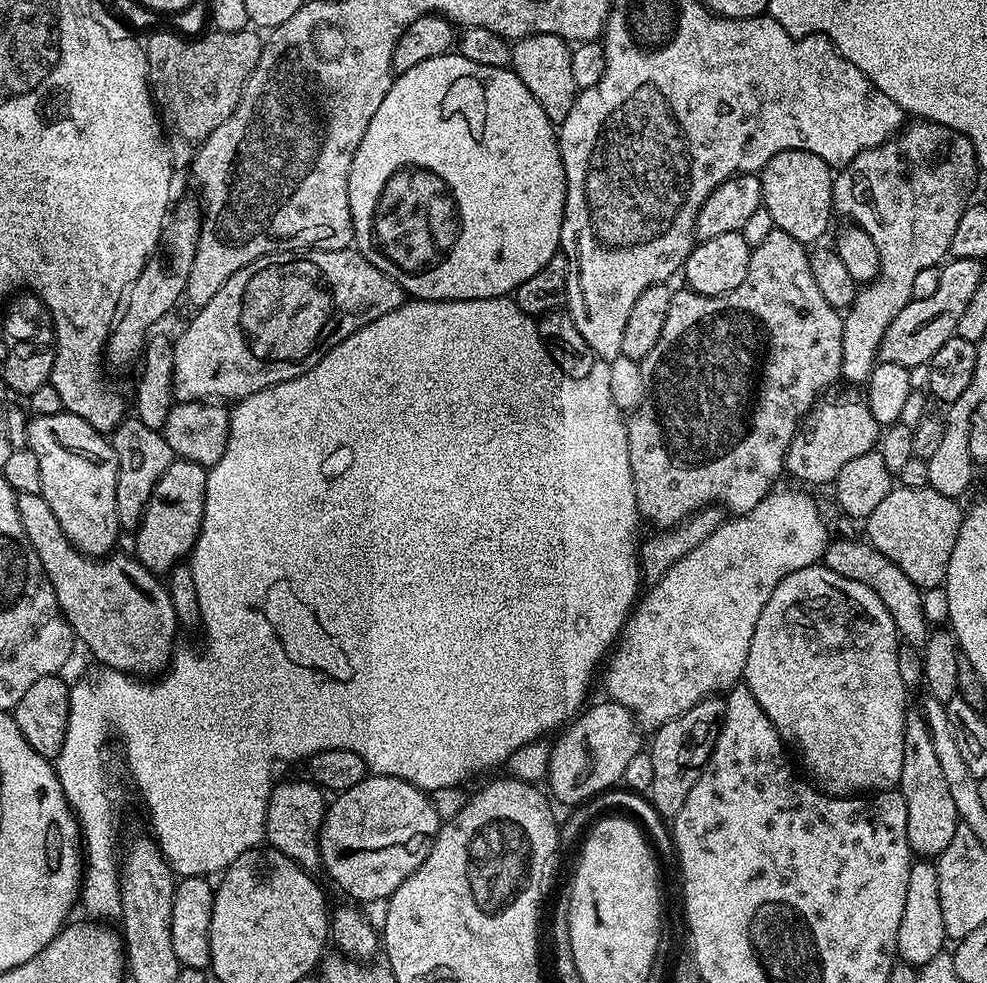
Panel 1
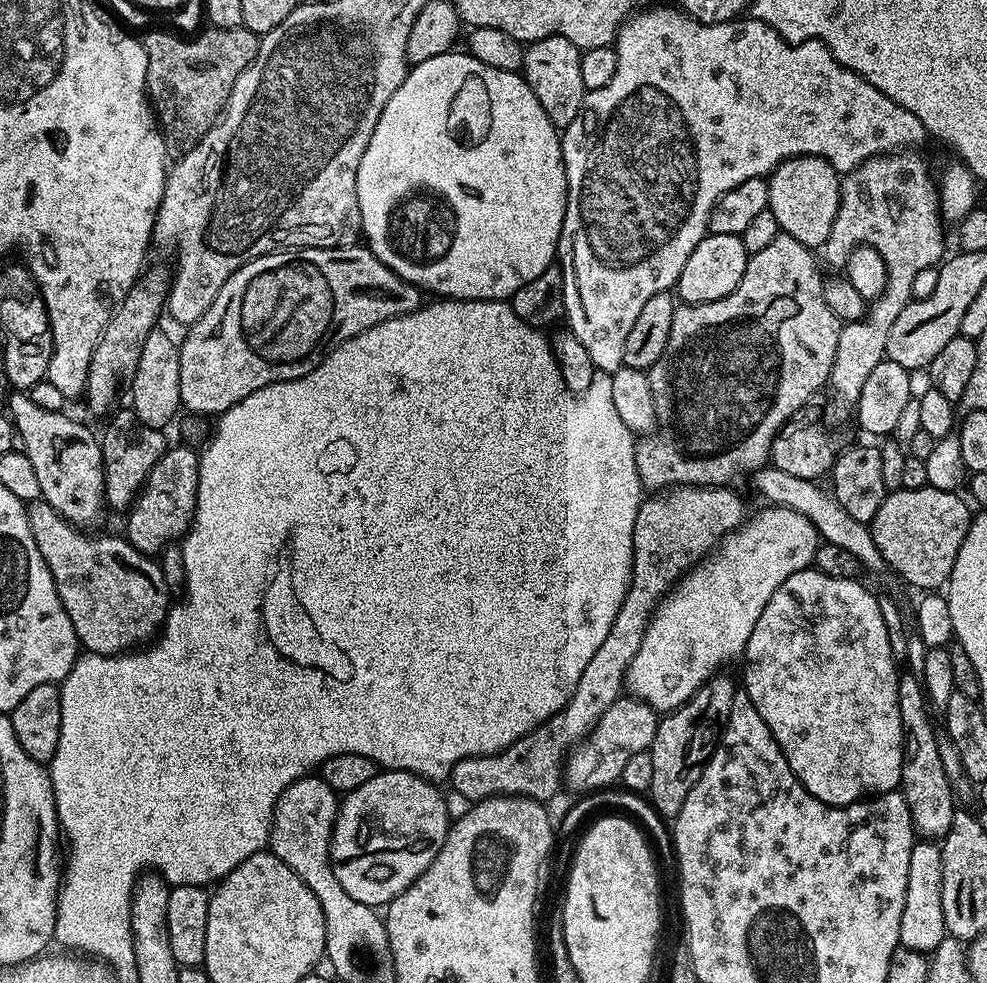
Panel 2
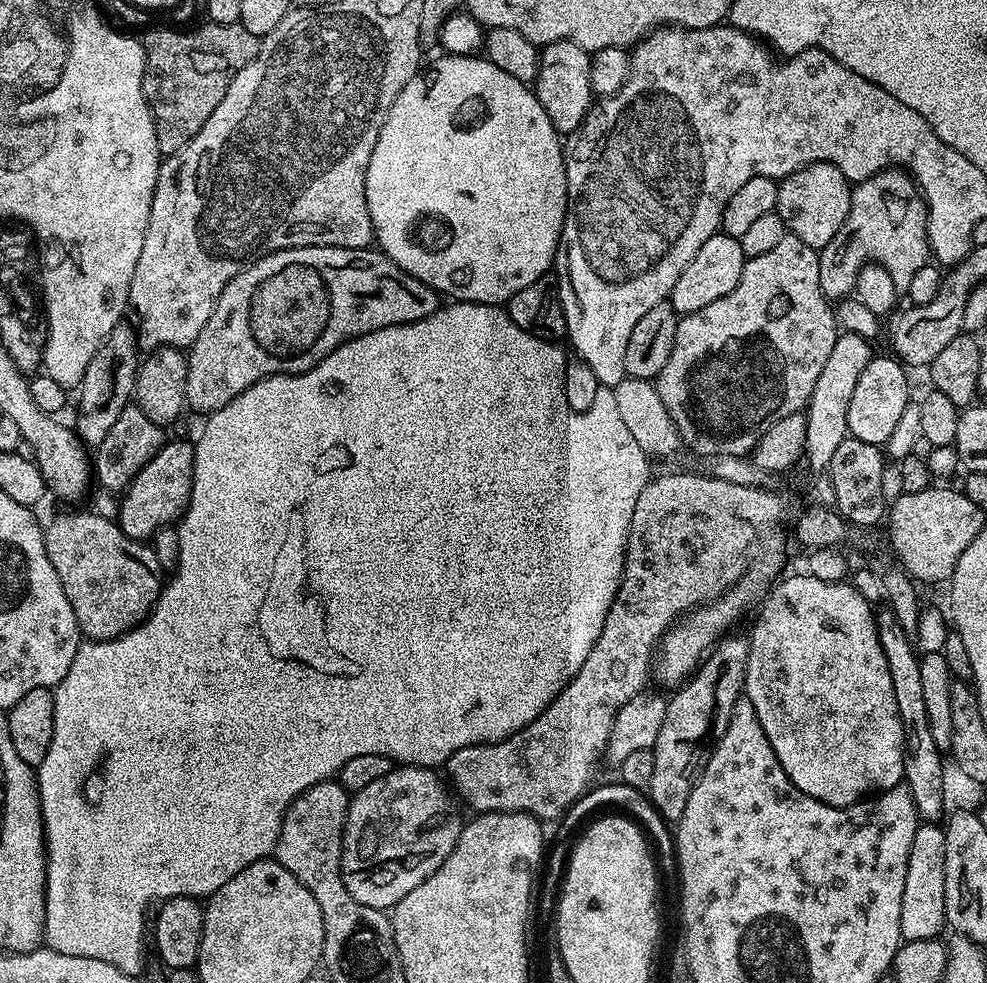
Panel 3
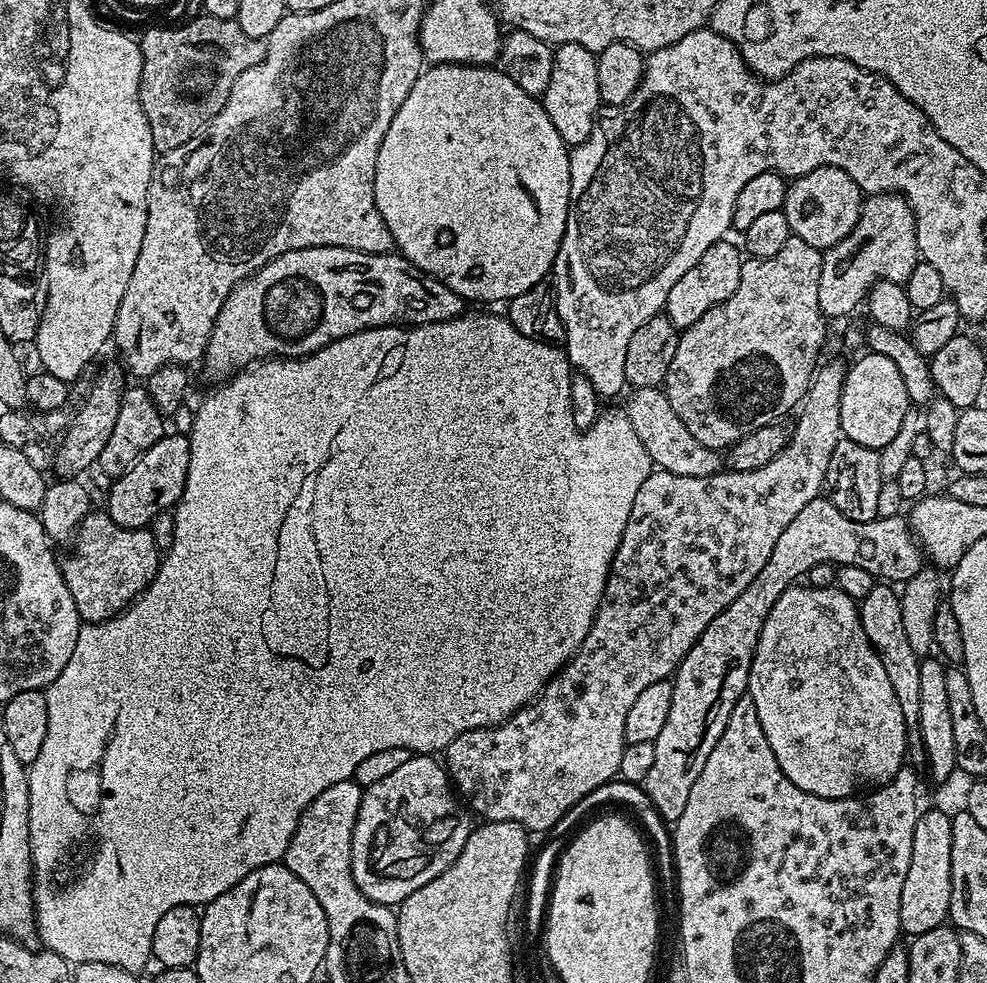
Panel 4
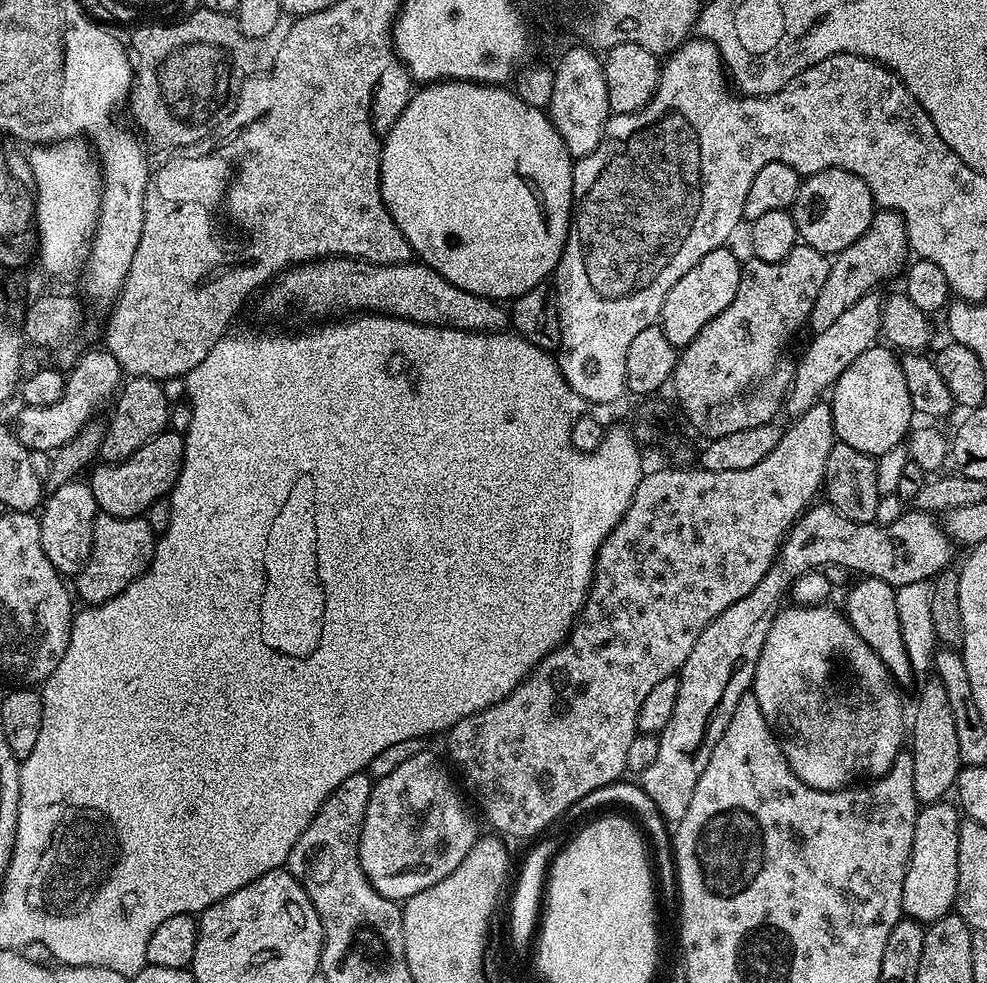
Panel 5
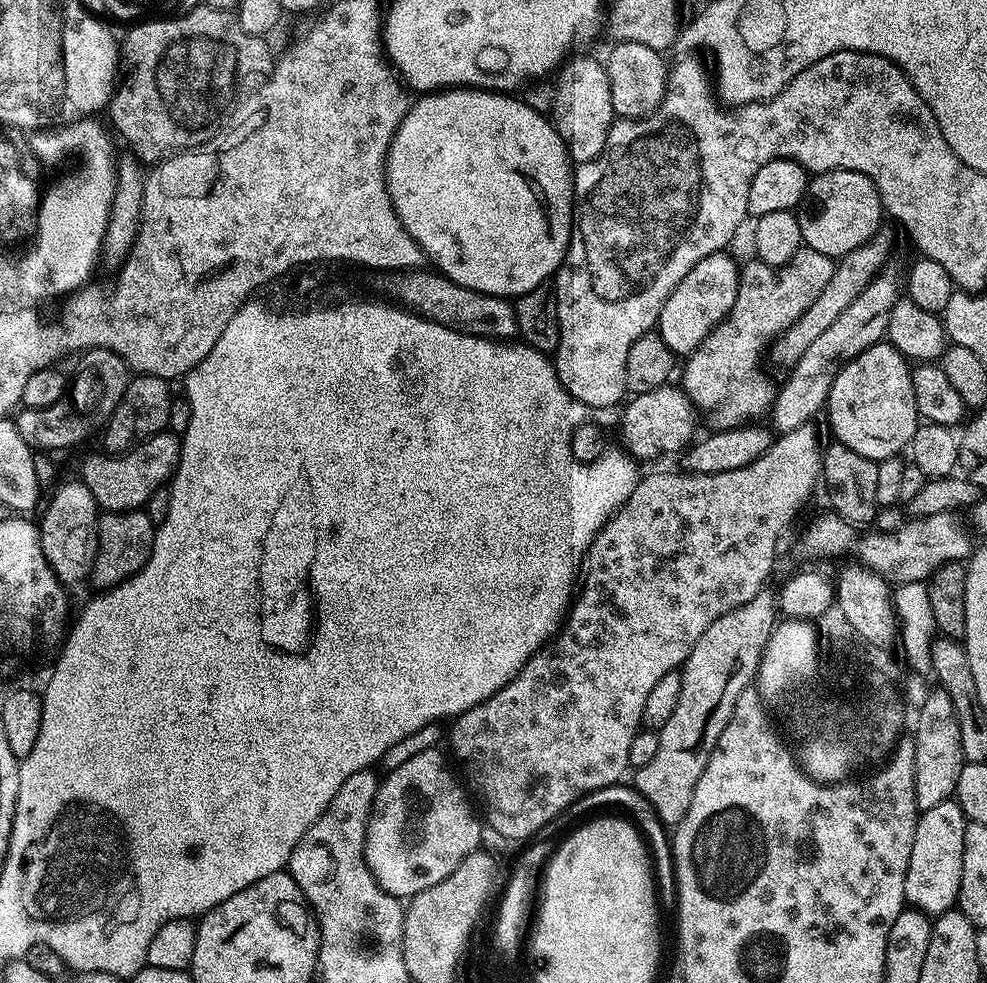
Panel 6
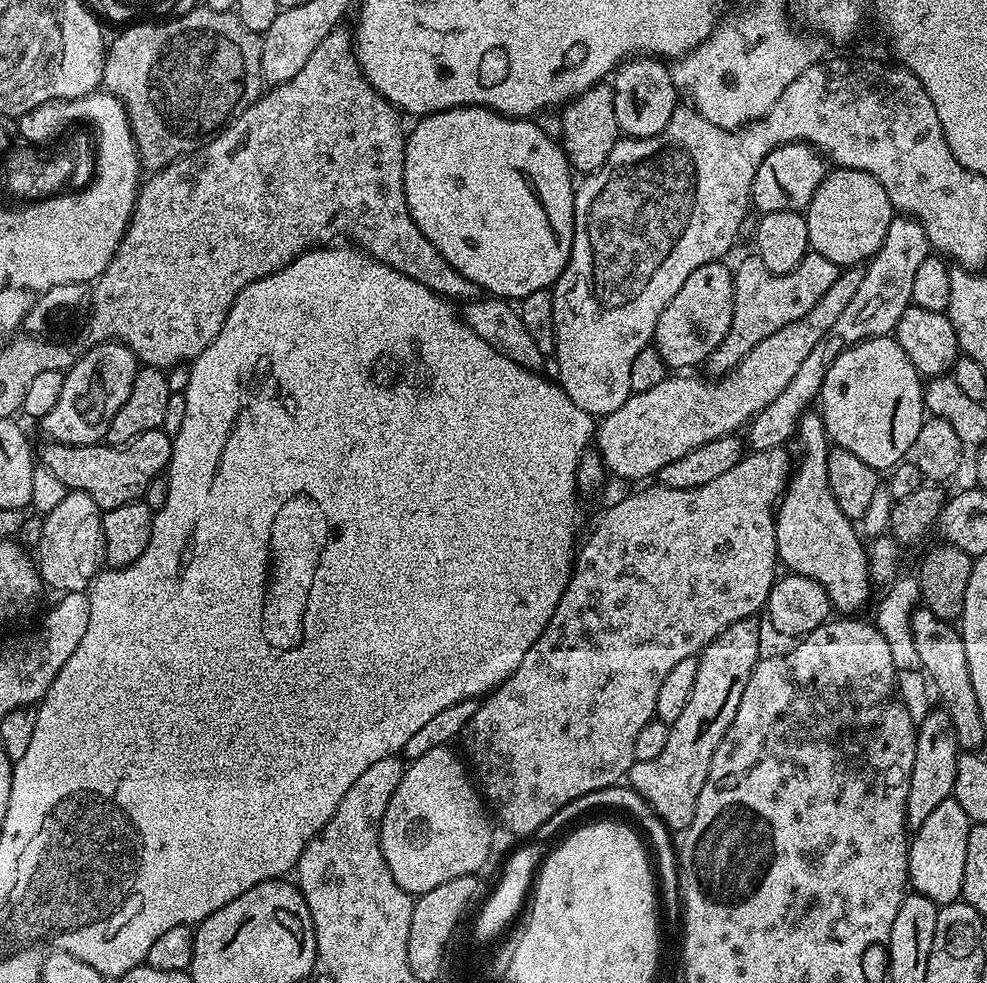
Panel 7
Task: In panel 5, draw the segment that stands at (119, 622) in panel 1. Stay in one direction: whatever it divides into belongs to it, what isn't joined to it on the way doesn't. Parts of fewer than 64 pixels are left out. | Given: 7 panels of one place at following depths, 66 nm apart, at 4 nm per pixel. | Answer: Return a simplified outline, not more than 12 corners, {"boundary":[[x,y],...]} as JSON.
{"boundary":[[97,515],[92,552],[74,576],[91,606],[122,594],[152,565],[144,516]]}

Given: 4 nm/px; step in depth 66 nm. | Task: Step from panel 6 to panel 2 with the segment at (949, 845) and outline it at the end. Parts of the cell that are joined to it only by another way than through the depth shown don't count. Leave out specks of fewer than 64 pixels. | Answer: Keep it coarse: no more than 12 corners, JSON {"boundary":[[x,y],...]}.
{"boundary":[[910,850],[900,947],[932,954],[945,936],[942,850]]}

